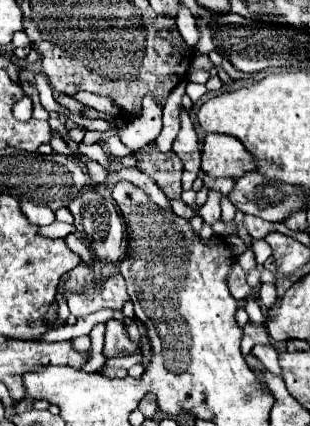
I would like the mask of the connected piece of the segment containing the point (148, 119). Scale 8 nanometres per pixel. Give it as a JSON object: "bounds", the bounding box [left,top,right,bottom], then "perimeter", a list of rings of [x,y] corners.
{"bounds":[117,96,161,152],"perimeter":[[[153,96],[143,100],[145,108],[137,120],[127,122],[123,128],[117,128],[121,142],[131,150],[137,152],[145,144],[153,142],[161,132],[161,106],[153,100]]]}

